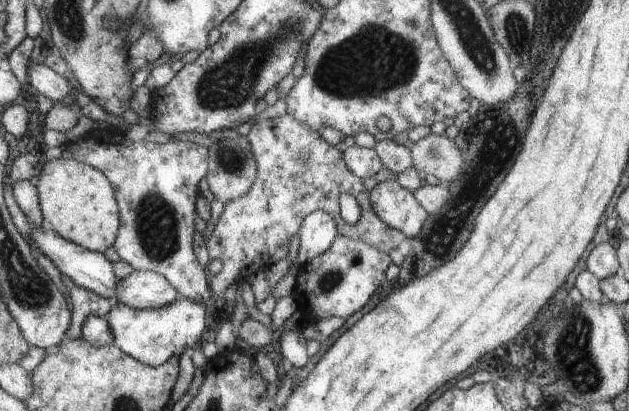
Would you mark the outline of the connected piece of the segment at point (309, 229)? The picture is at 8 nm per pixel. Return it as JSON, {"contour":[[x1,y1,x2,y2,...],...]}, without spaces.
{"contour":[[318,210,303,219,298,234,300,246,297,258,299,266,302,267,316,256,329,250,339,232,337,232,333,216,329,216,323,210]]}

